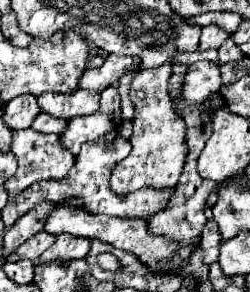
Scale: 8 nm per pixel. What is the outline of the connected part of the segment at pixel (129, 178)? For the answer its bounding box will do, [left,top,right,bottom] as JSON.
[110,63,188,195]

